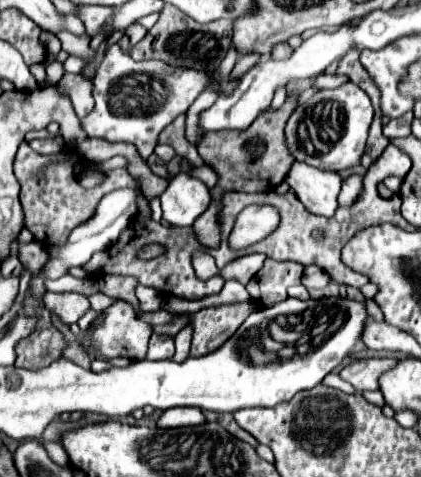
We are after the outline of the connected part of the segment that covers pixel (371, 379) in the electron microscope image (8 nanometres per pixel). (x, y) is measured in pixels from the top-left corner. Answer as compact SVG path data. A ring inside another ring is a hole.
M367 358L367 360L353 360L347 364L339 376L349 382L357 392L365 390L379 390L379 376L385 370L391 370L399 360L397 358Z

